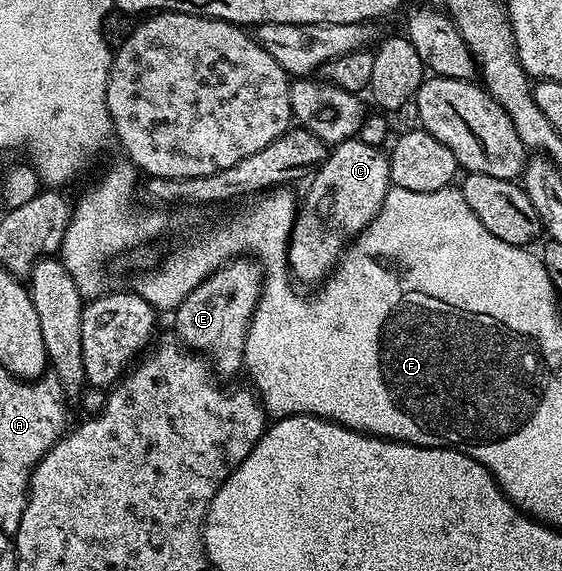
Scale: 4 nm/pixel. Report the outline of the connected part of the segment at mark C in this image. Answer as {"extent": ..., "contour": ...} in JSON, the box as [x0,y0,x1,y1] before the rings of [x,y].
{"extent":[285,137,392,286],"contour":[[[357,137],[334,146],[314,175],[296,212],[285,261],[298,284],[316,286],[331,274],[348,245],[379,215],[392,182],[388,156]]]}

